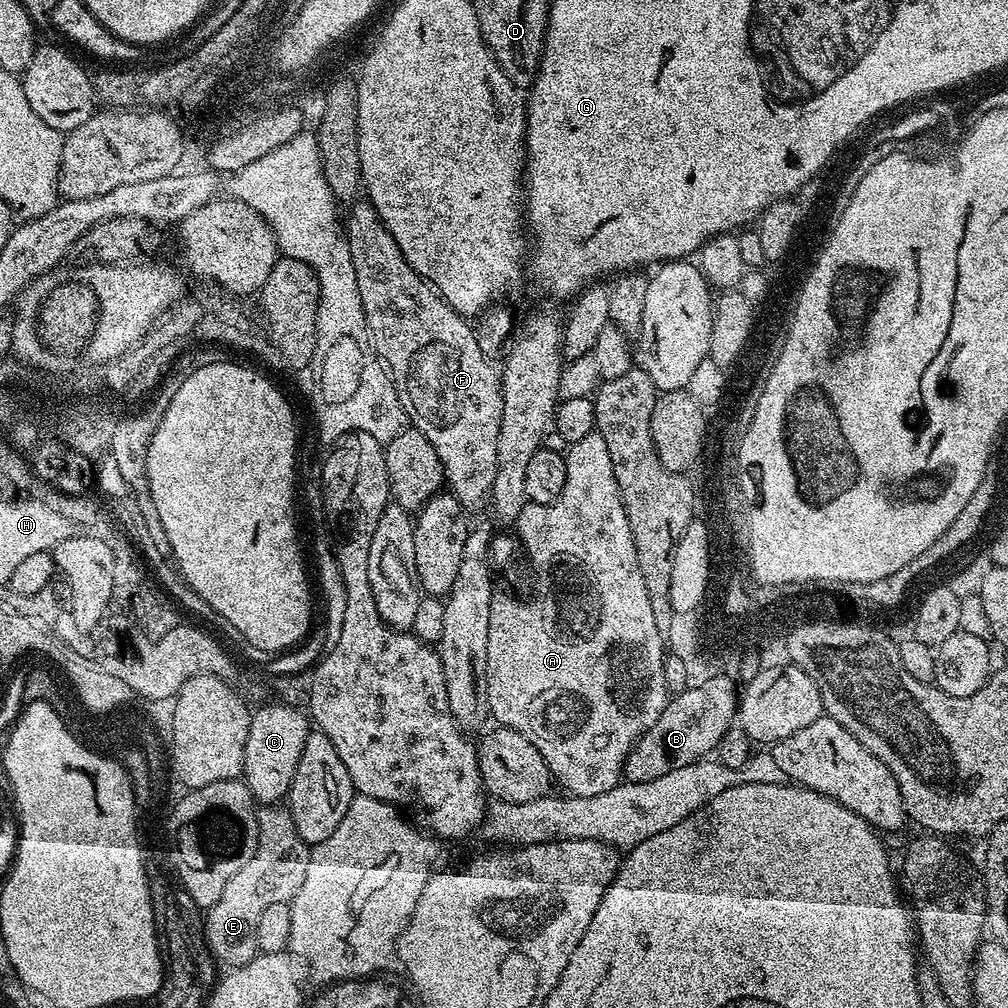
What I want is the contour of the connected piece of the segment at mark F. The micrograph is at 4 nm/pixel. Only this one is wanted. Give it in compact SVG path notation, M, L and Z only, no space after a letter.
M360 198L347 209L346 239L354 274L358 282L358 294L362 294L362 306L366 314L368 336L396 388L396 397L402 406L407 423L426 436L441 459L444 478L453 496L472 510L475 504L485 503L492 491L498 454L498 430L502 426L502 390L500 372L492 369L484 357L484 348L465 317L459 316L437 294L428 281L423 280L406 262L398 242L386 230L382 218L367 199Z

